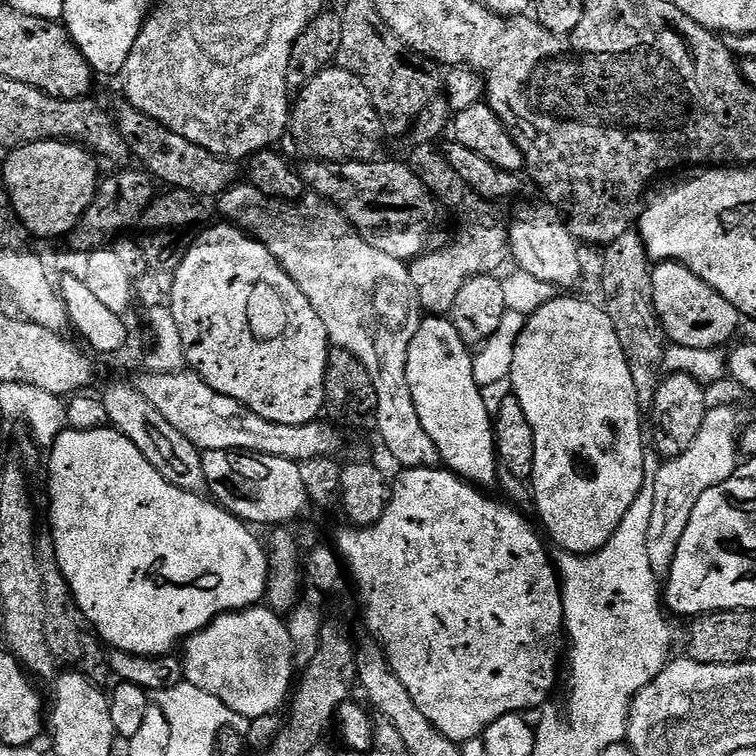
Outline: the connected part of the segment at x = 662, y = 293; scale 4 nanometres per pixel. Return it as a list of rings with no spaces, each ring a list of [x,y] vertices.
[[[666,260],[657,263],[652,270],[652,301],[656,307],[656,317],[660,319],[660,327],[664,330],[664,335],[669,341],[677,344],[680,350],[692,348],[698,354],[703,354],[709,350],[720,350],[720,347],[735,334],[740,328],[742,317],[738,309],[722,294],[718,294],[698,274],[694,274],[685,264],[677,264],[675,260]]]

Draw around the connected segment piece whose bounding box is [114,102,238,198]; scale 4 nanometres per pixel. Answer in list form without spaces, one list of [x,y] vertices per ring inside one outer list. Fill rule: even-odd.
[[[127,102],[120,104],[117,112],[114,112],[114,120],[124,139],[123,147],[129,148],[145,164],[143,167],[157,181],[160,179],[162,183],[168,184],[164,186],[172,190],[190,192],[197,198],[205,198],[204,196],[216,198],[221,192],[237,183],[237,165],[233,161],[208,152],[202,146],[182,138],[182,134],[174,134],[166,126],[162,126],[154,118],[142,114],[131,104]]]

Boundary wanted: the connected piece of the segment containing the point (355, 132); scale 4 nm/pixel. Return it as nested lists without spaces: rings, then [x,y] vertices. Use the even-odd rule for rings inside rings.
[[[329,66],[295,93],[294,103],[290,108],[290,136],[296,139],[297,146],[308,158],[333,162],[349,160],[368,162],[377,155],[375,152],[380,148],[382,125],[374,102],[371,101],[371,94],[361,85],[359,77],[344,69]]]

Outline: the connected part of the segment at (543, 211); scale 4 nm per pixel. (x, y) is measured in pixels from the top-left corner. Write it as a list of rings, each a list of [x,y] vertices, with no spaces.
[[[547,202],[539,203],[522,205],[516,221],[508,224],[511,251],[520,255],[519,267],[538,278],[538,282],[546,282],[557,289],[564,288],[560,290],[572,290],[584,276],[584,264],[580,261],[581,245],[559,210]]]

